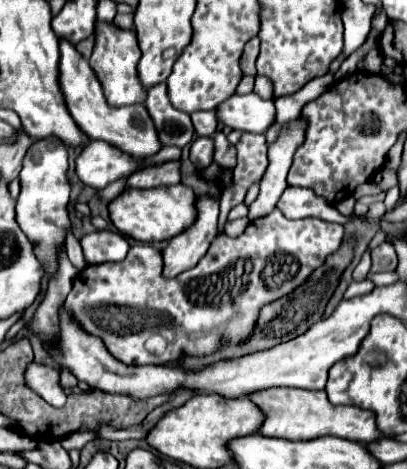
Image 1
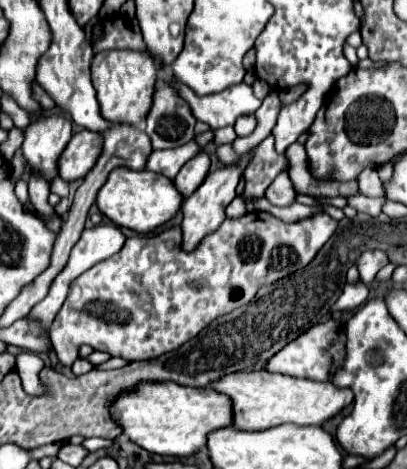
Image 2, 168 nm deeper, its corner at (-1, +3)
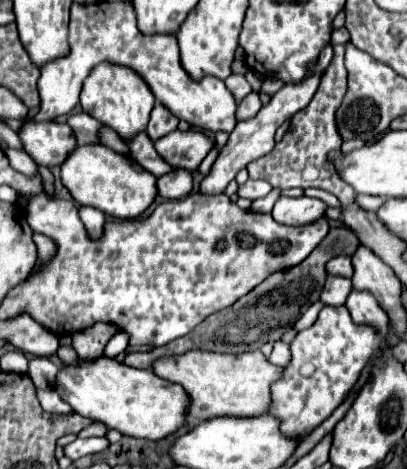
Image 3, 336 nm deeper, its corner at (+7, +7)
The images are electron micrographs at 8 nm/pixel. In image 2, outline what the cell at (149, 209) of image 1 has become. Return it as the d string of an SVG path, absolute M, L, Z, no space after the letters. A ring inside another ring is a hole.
M112 169L112 177L108 177L108 181L98 191L96 205L118 227L128 227L136 233L148 233L178 213L182 195L176 191L174 183L168 177L160 177L158 173Z

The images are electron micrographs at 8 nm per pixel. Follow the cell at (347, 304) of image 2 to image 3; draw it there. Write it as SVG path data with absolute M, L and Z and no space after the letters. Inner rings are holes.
M318 301L318 303L314 303L300 319L298 319L298 323L296 323L296 329L298 331L302 331L302 329L306 329L306 327L310 327L314 321L316 321L316 317L318 317L318 313L320 313L320 309L324 307L324 303L322 301Z

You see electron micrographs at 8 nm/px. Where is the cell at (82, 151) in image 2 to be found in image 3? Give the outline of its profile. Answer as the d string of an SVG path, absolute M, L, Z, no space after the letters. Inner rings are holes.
M26 123L20 131L24 151L40 165L54 167L62 165L76 149L76 137L66 123Z

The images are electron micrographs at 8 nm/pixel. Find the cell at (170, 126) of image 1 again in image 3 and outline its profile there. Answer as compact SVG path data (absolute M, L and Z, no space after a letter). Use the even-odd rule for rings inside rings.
M156 103L154 109L152 109L152 115L150 115L150 123L146 127L146 133L152 141L172 133L178 129L178 119L162 105L162 103Z

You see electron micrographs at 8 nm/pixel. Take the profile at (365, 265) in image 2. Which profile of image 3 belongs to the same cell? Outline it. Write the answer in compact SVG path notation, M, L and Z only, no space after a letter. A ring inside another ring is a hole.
M340 255L328 261L328 275L342 275L342 277L352 277L352 257L350 255Z

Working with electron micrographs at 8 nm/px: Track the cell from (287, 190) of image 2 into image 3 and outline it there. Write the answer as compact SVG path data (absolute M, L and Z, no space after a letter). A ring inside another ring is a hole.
M248 179L244 185L238 187L238 195L246 197L250 201L266 197L270 191L272 191L272 185L268 185L268 181L252 181L252 179Z

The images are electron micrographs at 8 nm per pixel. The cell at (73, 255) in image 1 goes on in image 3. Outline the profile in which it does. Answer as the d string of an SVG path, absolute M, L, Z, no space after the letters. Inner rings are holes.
M38 168L38 172L43 179L43 190L49 196L54 194L54 177L48 168Z

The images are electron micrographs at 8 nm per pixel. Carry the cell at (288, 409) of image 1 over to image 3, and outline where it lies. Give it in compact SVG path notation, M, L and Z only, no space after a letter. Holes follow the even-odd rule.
M250 351L240 355L222 353L184 353L184 357L168 357L156 361L154 373L166 381L182 385L192 397L190 417L208 421L214 417L260 417L272 409L270 385L282 379L284 367L270 363L262 351Z

